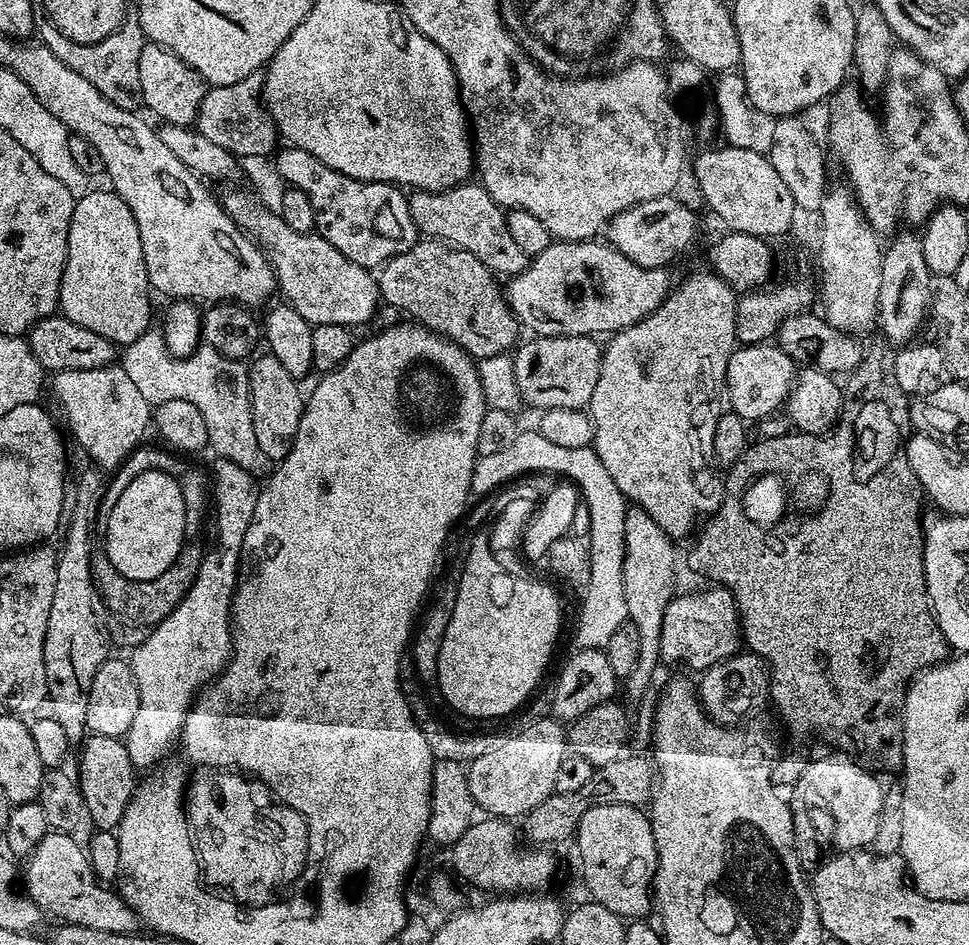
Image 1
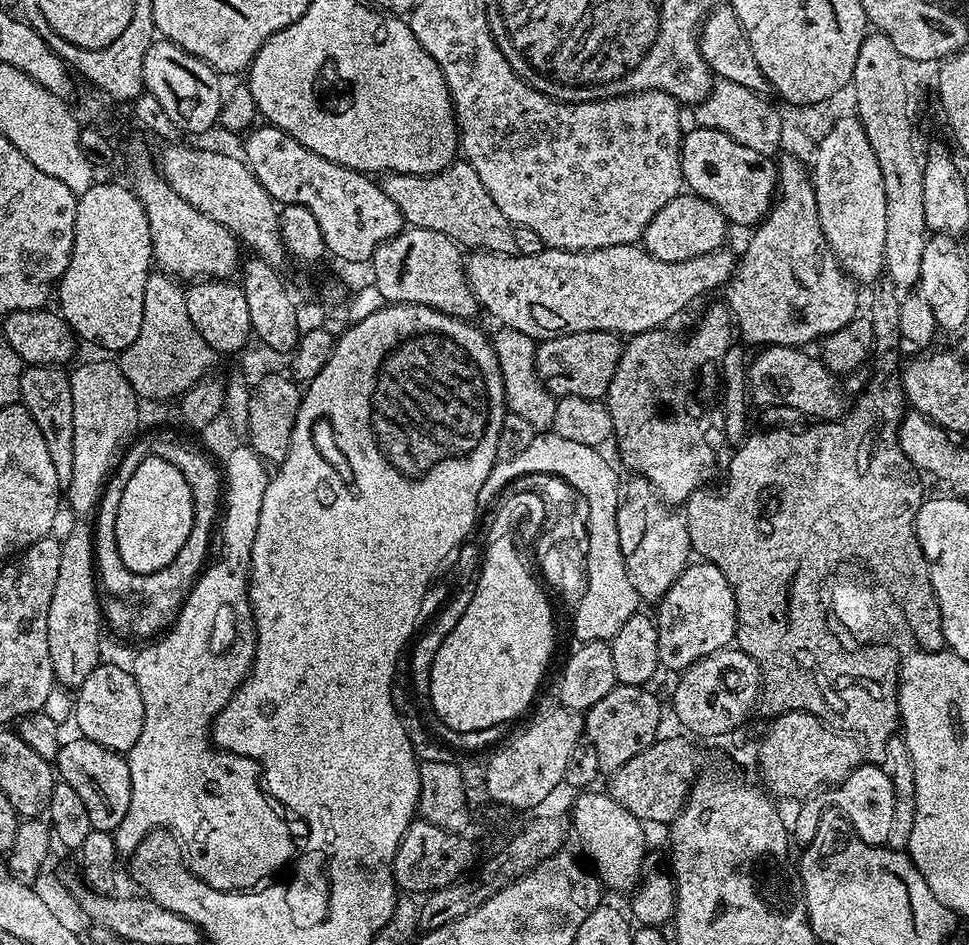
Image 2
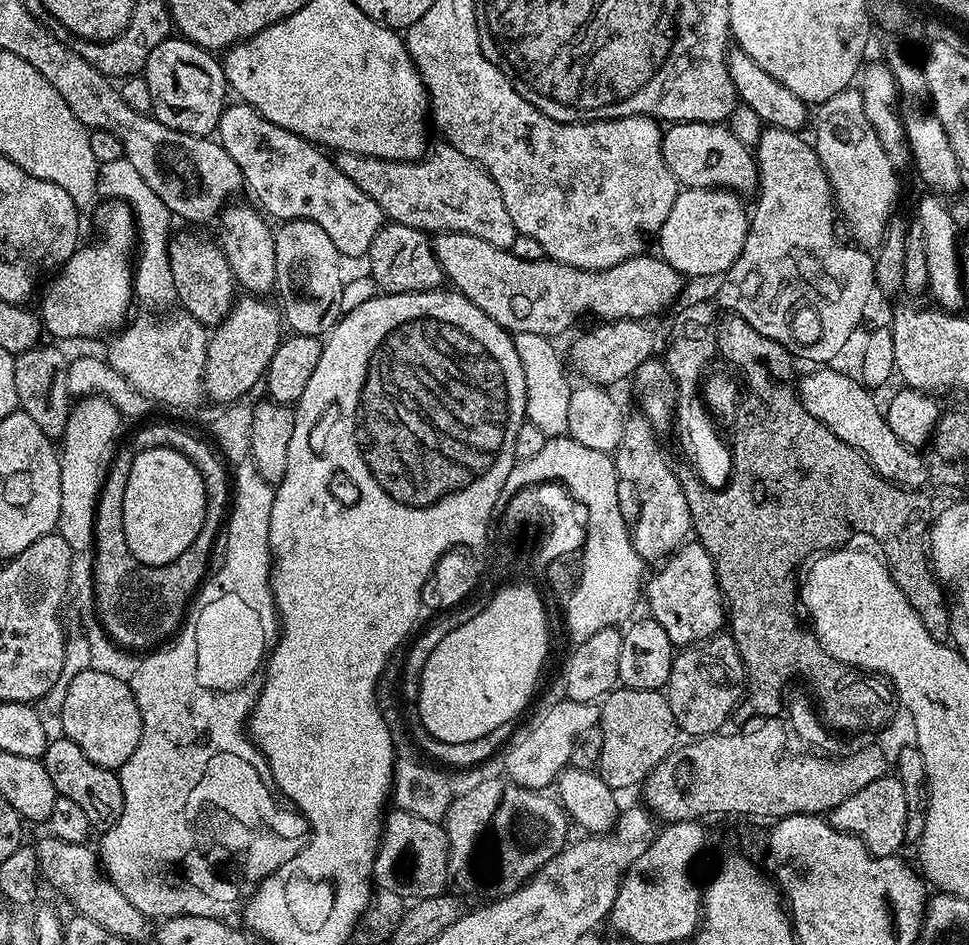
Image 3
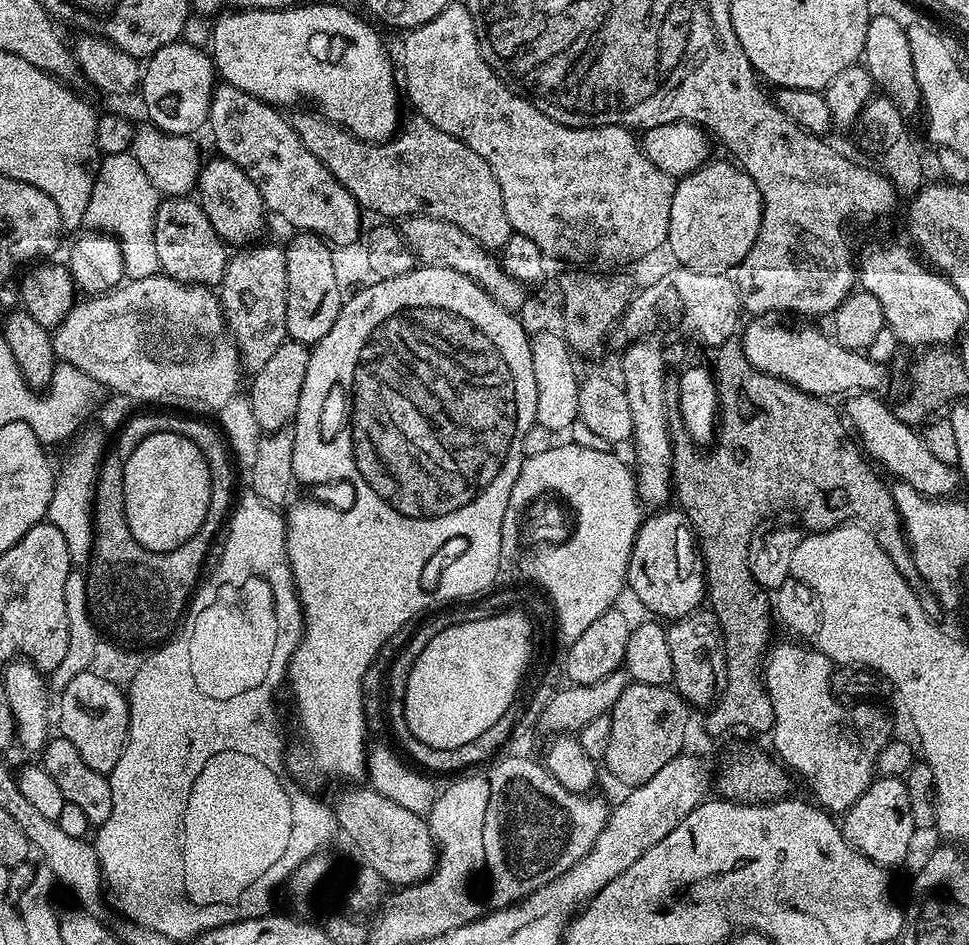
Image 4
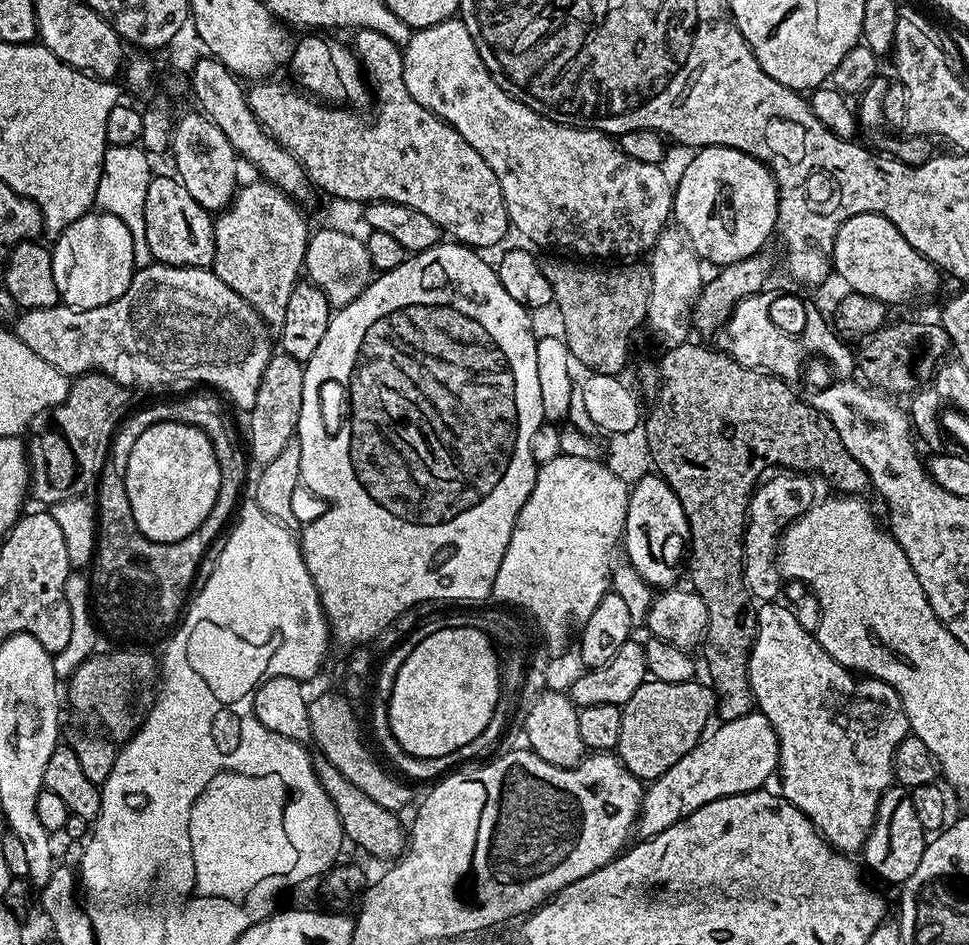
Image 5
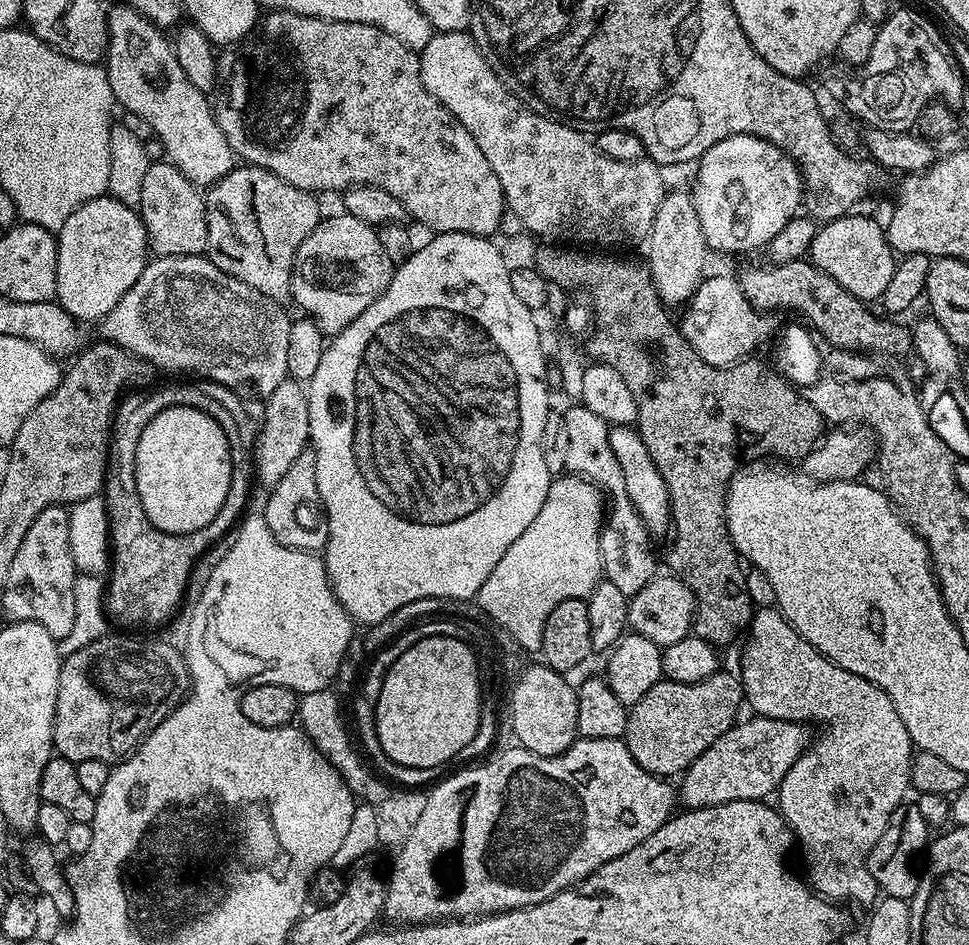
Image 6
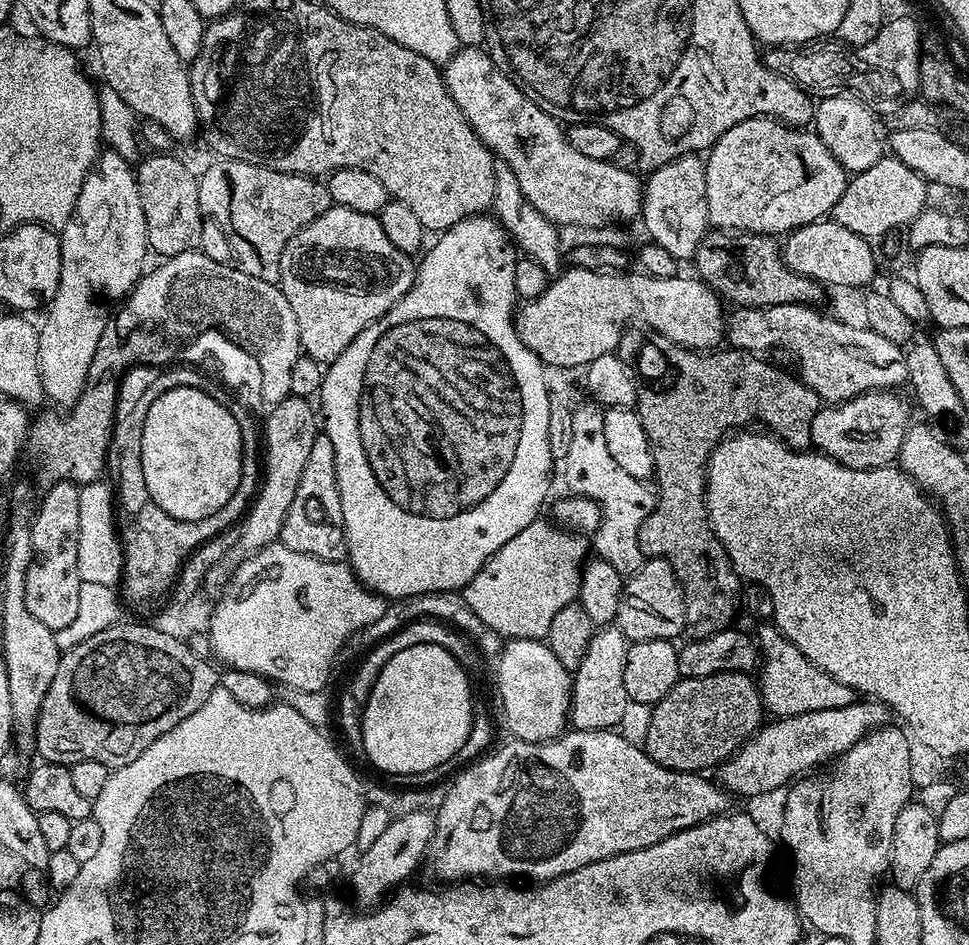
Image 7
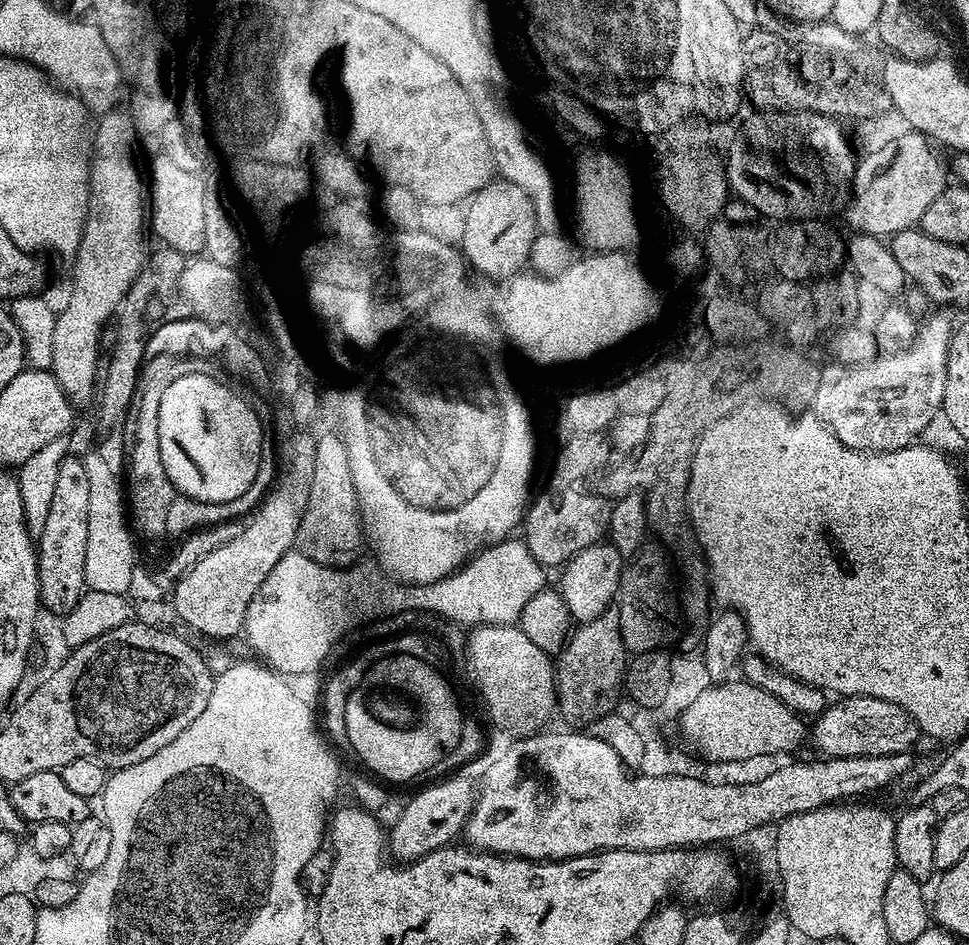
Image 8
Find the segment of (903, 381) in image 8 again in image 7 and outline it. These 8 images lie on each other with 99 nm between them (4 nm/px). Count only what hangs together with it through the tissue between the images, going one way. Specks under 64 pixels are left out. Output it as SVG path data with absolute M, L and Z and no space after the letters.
M875 389L836 405L821 407L811 423L811 445L851 469L889 467L899 457L901 444L912 424L910 406L900 394Z

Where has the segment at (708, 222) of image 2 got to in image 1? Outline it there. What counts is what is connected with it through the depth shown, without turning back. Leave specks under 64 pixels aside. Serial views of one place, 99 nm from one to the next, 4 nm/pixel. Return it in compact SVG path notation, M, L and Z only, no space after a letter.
M675 195L663 196L627 208L608 224L606 229L607 243L617 248L622 254L626 254L626 258L630 258L630 262L634 262L638 266L643 268L668 268L671 265L671 260L675 256L682 255L696 240L696 216L682 201L676 199Z

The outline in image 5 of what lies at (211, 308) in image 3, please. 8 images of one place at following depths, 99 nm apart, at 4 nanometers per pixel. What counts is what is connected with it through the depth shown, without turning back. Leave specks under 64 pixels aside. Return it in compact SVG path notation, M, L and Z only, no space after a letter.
M153 175L146 193L145 202L146 240L149 242L150 254L158 264L169 264L179 268L211 269L214 262L214 246L216 245L216 226L213 217L194 198L190 198L190 190L180 184L175 175Z

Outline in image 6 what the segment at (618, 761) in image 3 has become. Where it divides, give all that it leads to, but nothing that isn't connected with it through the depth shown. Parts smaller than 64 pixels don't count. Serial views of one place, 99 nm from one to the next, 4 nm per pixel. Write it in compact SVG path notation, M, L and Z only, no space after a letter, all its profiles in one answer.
M719 670L704 681L676 682L661 678L628 709L628 725L622 737L634 762L661 778L679 777L726 730L737 723L740 704L745 703L744 685L739 675Z

